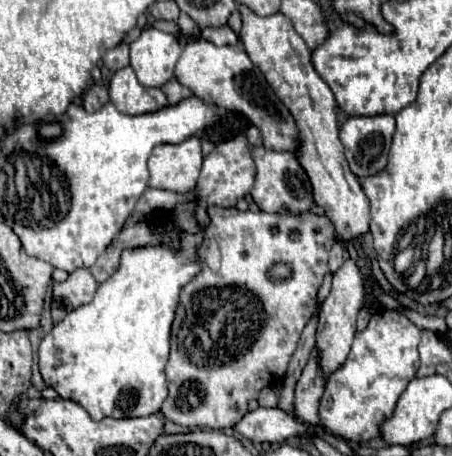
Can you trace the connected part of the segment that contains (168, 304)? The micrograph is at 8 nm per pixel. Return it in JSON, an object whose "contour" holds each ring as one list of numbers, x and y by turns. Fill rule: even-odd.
{"contour":[[183,235,181,251,171,251,167,247,141,247,125,251,121,255,119,269,97,287,93,301,71,311,51,329,51,333,43,337,39,345,39,371,47,387,55,389,59,397,79,403,93,421,101,421,105,417,127,419,159,413,163,401,167,399,165,363,169,355,169,333,177,297,181,287,199,273,195,253,199,243,201,235]]}

